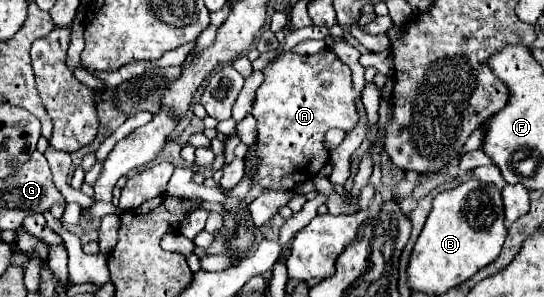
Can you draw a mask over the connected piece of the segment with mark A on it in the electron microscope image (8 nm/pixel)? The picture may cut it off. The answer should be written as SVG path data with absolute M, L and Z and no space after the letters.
M324 48L312 56L282 52L282 56L262 72L266 78L256 90L252 106L252 116L258 120L258 162L256 168L252 168L254 184L242 202L244 208L250 206L264 188L294 190L296 184L314 178L330 158L324 146L324 134L330 128L352 130L360 118L354 104L360 94L352 88L352 72L332 48Z

